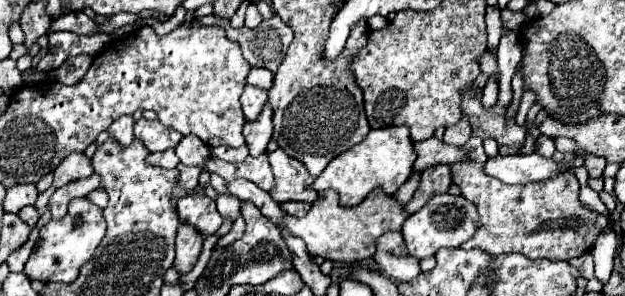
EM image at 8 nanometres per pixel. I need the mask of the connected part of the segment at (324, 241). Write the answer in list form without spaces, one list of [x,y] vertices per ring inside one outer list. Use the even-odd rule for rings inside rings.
[[[376,188],[362,204],[354,208],[342,208],[338,204],[338,194],[334,190],[320,192],[320,198],[312,206],[312,210],[302,218],[286,216],[282,220],[282,228],[288,228],[294,236],[306,242],[306,248],[312,256],[322,256],[326,260],[338,262],[358,262],[370,258],[376,252],[376,240],[384,232],[398,232],[402,230],[404,220],[410,214],[404,206],[384,190]]]

